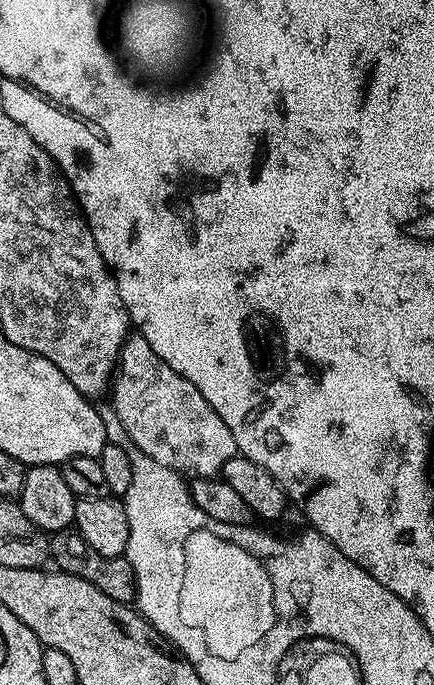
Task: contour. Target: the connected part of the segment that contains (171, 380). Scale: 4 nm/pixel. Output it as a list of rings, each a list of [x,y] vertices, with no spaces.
[[[139,334],[129,335],[124,342],[122,352],[122,370],[115,373],[110,397],[112,396],[113,404],[111,407],[122,422],[129,441],[133,445],[136,443],[135,447],[150,458],[167,464],[169,468],[174,468],[181,474],[187,474],[192,478],[219,477],[223,473],[226,462],[230,462],[230,458],[238,454],[234,434],[230,434],[230,426],[226,426],[226,422],[222,422],[222,418],[214,414],[206,398],[198,394],[198,386],[186,382],[182,374],[170,370],[170,366],[166,366],[162,358],[153,354],[150,350],[150,342],[146,342],[146,338],[142,338]]]

